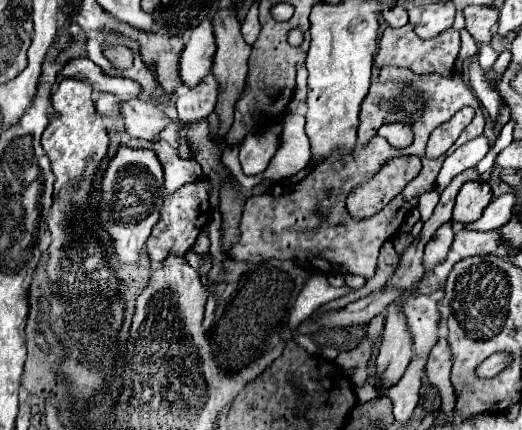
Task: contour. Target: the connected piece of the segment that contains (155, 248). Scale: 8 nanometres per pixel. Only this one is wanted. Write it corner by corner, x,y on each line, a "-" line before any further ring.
198,180
192,184
184,184
180,190
166,194
164,196
164,208
160,212
160,220
152,230
152,236
146,242
146,252
152,260
152,264
162,262
170,254
183,255
192,248
196,242
198,234
210,220
210,204
208,204
208,192
210,192
210,182
208,180

